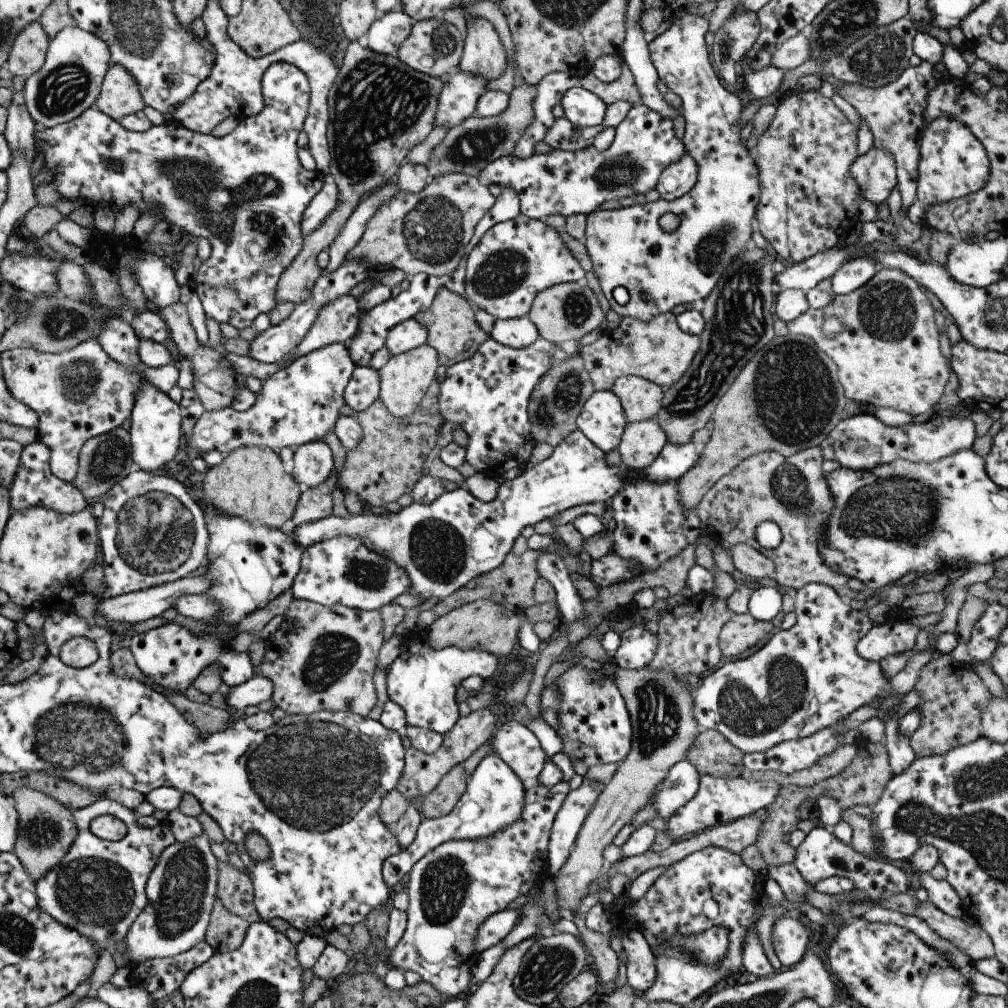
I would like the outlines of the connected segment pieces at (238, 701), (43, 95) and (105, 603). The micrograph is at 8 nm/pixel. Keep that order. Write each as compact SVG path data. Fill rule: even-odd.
M256 675L242 684L230 687L225 701L229 709L239 713L248 706L258 706L260 702L270 700L272 693L272 682L266 677Z
M66 27L53 36L44 64L26 79L23 88L36 130L70 122L89 109L100 94L103 78L111 64L108 45L90 30Z
M207 574L190 578L183 577L177 581L164 583L163 585L149 588L148 590L136 591L133 593L100 600L97 604L96 611L98 610L98 612L101 612L102 616L104 616L108 622L128 622L128 624L134 624L137 622L142 622L142 620L160 617L164 610L173 606L176 599L179 599L184 595L197 595L205 593L208 588L211 587L211 584L211 579L207 577Z

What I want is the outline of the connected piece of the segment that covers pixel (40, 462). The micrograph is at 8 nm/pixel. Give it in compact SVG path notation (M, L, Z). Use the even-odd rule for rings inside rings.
M39 440L23 447L20 464L10 489L11 512L28 507L43 506L59 513L77 513L90 508L87 498L72 483L58 478L49 465L51 450Z

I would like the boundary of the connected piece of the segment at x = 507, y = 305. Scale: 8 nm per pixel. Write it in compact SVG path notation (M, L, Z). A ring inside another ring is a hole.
M522 213L512 220L495 224L489 228L480 242L473 249L469 249L463 265L466 266L466 300L483 308L496 320L523 317L529 313L539 292L557 284L582 282L585 278L585 270L580 266L571 250L568 250L560 233L545 222L525 217Z

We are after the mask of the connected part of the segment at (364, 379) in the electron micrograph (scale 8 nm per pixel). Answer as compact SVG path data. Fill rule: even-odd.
M356 366L344 391L345 404L354 412L362 412L379 398L380 387L380 375L376 369Z

